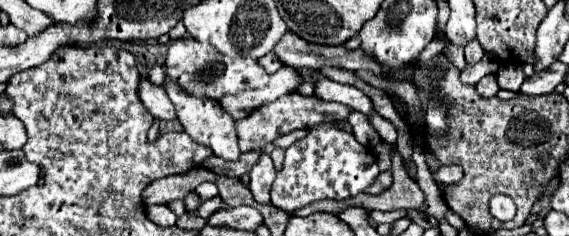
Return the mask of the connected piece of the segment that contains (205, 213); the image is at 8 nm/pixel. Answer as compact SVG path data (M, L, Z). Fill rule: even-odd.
M216 196L216 198L212 198L212 200L206 200L196 212L190 212L190 214L196 214L196 216L202 216L202 218L208 220L208 216L214 214L220 206L222 206L222 200L220 200L220 196Z

